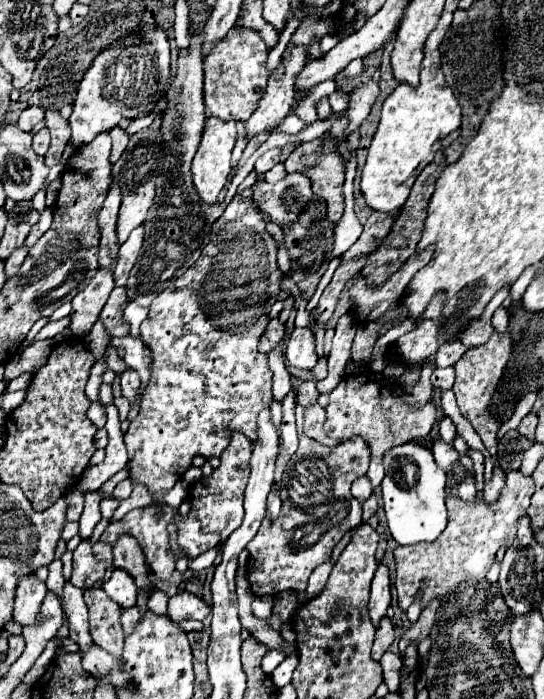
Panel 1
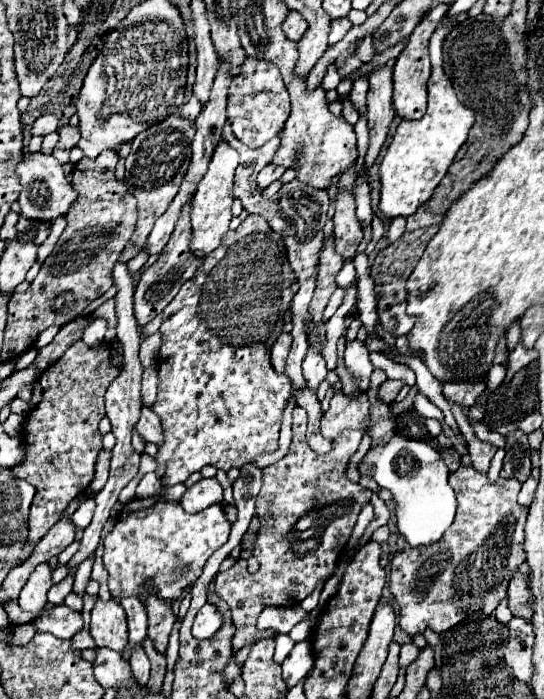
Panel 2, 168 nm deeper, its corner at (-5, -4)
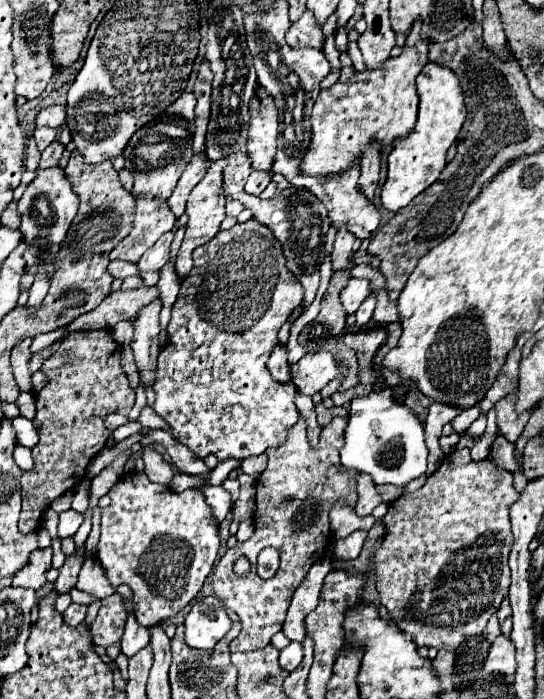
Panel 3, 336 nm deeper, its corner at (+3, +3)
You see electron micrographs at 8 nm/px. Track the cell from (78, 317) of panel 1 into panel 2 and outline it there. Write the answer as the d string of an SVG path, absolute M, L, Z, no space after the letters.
M95 318L95 320L85 328L85 332L83 332L83 338L81 338L81 340L83 340L85 344L95 346L95 344L103 342L105 332L107 332L107 320L105 320L105 318Z

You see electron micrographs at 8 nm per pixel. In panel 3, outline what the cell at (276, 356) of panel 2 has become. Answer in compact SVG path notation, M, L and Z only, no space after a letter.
M281 343L275 345L275 349L273 349L273 353L271 353L269 361L267 361L267 367L269 367L269 371L271 371L271 375L273 375L275 381L285 381L285 383L289 381L287 351L285 351L285 347Z

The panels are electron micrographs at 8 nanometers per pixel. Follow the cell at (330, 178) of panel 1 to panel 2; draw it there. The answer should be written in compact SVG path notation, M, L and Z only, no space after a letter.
M339 190L335 212L335 250L343 258L353 258L357 246L363 240L363 228L355 216L355 200L349 192Z

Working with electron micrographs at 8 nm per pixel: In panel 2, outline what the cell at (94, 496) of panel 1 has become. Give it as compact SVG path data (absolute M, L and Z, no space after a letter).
M93 556L87 558L87 560L77 568L77 574L75 574L73 592L75 592L77 596L81 596L81 598L85 596L85 588L87 588L89 580L91 580L91 566L93 566Z

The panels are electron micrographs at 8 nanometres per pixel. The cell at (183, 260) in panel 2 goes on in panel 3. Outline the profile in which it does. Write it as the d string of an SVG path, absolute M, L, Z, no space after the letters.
M161 299L151 301L139 313L135 315L133 325L133 339L131 339L131 349L135 355L137 369L141 373L143 385L153 385L155 381L155 367L157 367L157 355L159 355L159 311L161 311Z

